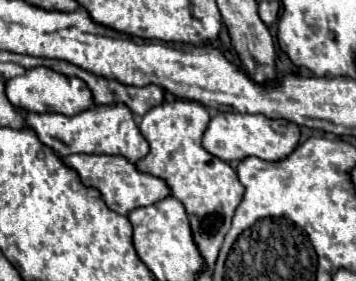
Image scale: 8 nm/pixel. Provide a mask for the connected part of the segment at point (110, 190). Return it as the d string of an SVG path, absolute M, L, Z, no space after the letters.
M76 153L76 155L68 155L62 159L62 163L70 169L74 169L80 177L80 181L86 187L94 187L102 201L116 213L120 215L128 215L132 209L136 207L146 207L152 205L164 197L170 195L166 183L154 175L148 173L140 173L132 163L128 163L124 157L120 155L86 155L86 153Z

